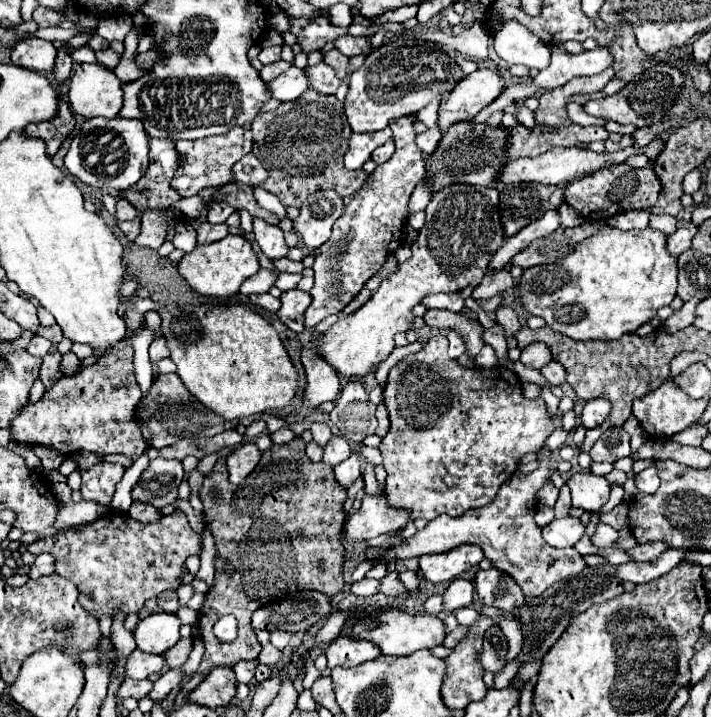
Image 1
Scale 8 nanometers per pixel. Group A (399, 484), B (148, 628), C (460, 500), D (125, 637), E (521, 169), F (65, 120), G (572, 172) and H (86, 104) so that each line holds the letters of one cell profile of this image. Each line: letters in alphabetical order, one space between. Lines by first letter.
A C
B
D
E G
F
H

